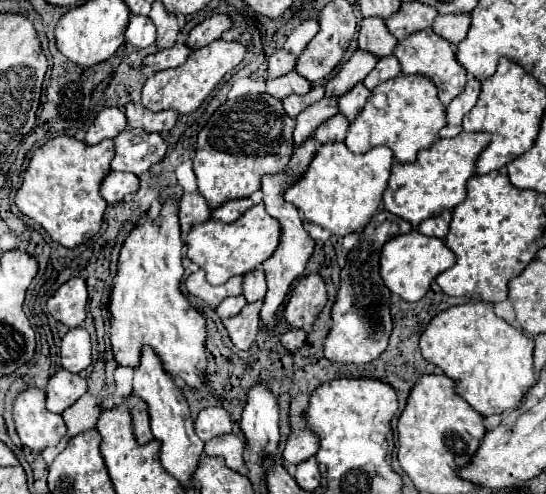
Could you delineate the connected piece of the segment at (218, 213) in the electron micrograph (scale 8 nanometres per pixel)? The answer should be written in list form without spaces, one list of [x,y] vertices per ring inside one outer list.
[[[234,199],[234,201],[226,201],[224,205],[216,207],[212,211],[212,219],[214,221],[222,221],[222,223],[232,223],[236,221],[244,211],[248,211],[252,207],[252,199]]]

